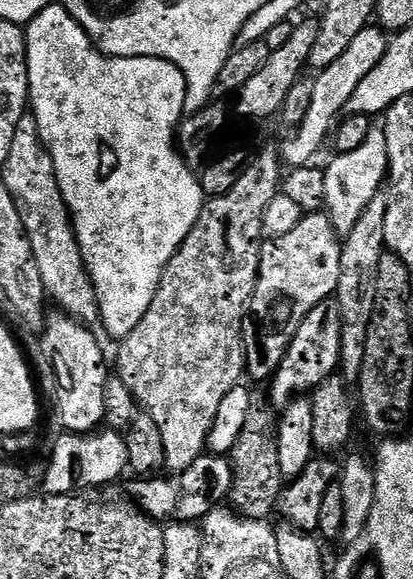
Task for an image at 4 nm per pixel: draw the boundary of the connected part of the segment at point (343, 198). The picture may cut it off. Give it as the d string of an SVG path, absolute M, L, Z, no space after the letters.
M375 126L357 149L337 152L334 157L334 160L325 168L327 198L324 211L338 237L344 238L351 234L355 222L359 222L363 210L367 210L371 198L378 196L386 183L389 174L389 159L387 158L387 138L384 127Z

